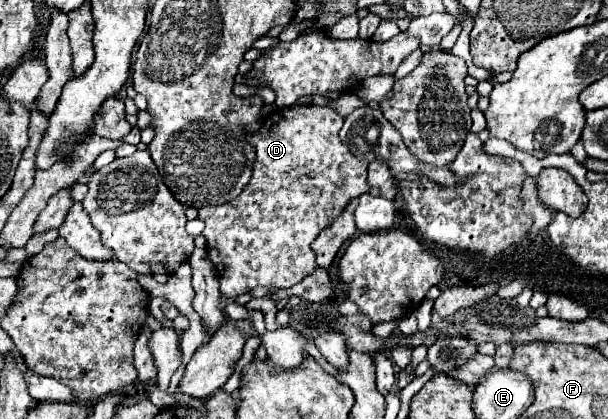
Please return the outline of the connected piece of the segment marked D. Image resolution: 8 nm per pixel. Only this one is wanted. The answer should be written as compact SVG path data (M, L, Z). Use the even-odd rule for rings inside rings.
M298 104L284 108L282 114L266 116L262 128L256 134L248 134L250 144L256 148L250 182L238 198L220 206L204 206L198 214L206 224L206 250L218 270L222 296L236 298L256 286L290 288L314 272L316 258L310 244L354 198L370 188L366 182L366 160L356 158L338 138L342 124L344 118L330 106Z

